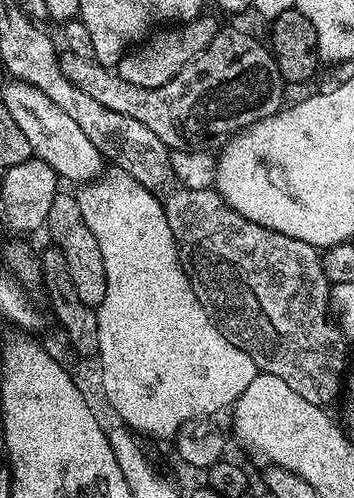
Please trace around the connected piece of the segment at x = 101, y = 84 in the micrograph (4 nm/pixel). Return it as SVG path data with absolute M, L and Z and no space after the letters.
M224 27L200 56L194 56L165 86L146 88L125 82L118 71L92 62L69 50L58 53L65 78L94 101L149 126L168 150L188 154L222 149L232 136L246 132L257 122L284 107L285 81L270 47L239 28Z

